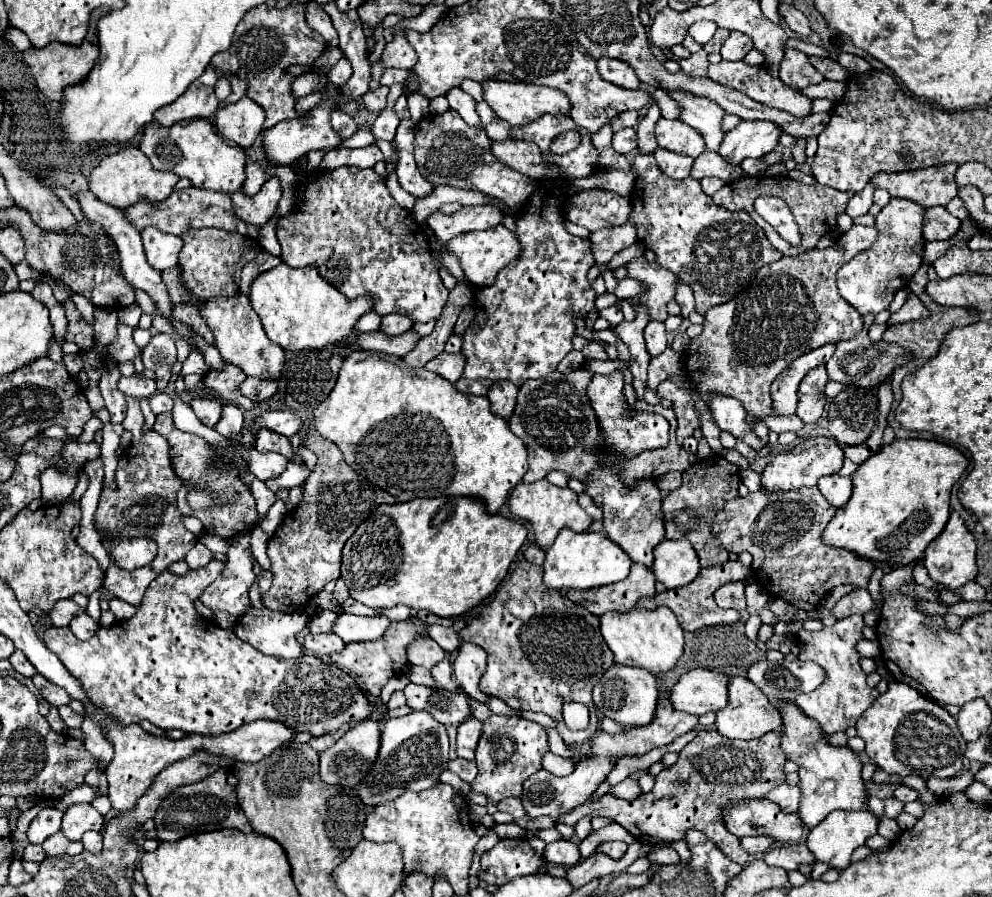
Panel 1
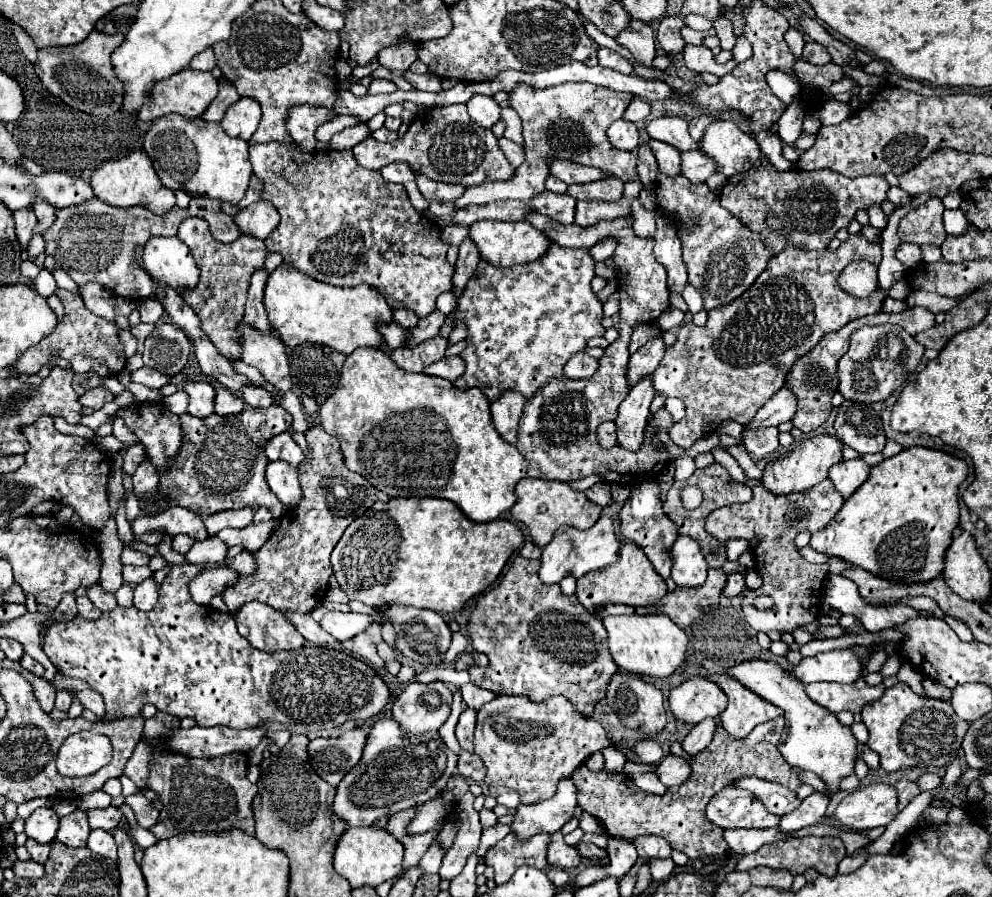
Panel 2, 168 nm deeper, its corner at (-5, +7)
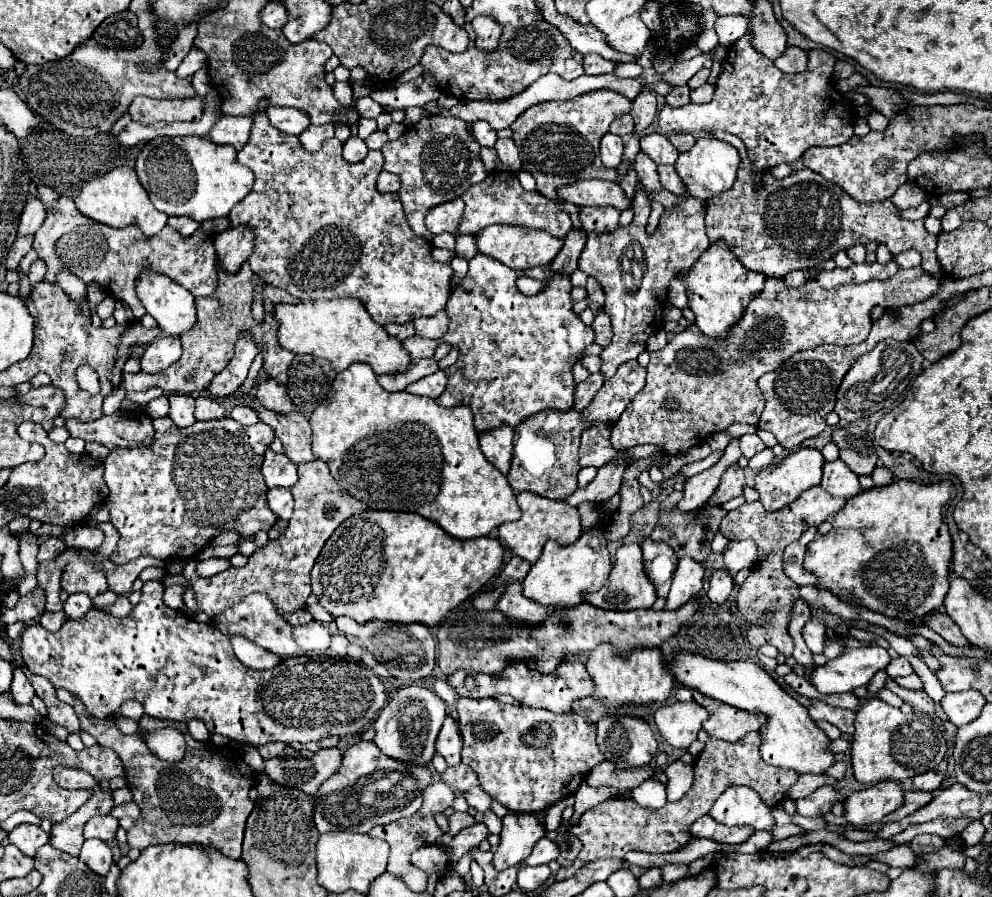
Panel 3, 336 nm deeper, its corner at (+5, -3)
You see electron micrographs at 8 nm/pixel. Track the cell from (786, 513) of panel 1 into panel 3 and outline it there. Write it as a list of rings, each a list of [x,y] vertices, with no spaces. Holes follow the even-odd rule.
[[[815,485],[807,491],[803,491],[793,503],[789,503],[787,507],[779,509],[779,511],[765,511],[763,505],[759,501],[755,503],[743,503],[741,507],[729,511],[723,517],[723,523],[719,527],[719,531],[727,537],[727,539],[753,539],[759,547],[759,557],[757,557],[757,569],[753,569],[753,573],[745,579],[745,583],[739,589],[739,597],[737,597],[737,605],[739,611],[747,617],[747,615],[761,615],[763,611],[773,611],[771,615],[771,623],[767,625],[751,625],[751,629],[745,631],[745,639],[753,645],[753,647],[761,647],[765,643],[777,647],[777,651],[785,657],[793,655],[793,639],[787,631],[787,623],[791,619],[791,605],[793,599],[799,597],[799,587],[797,583],[793,583],[793,579],[789,579],[783,571],[783,549],[791,543],[797,541],[809,527],[813,525],[821,525],[827,517],[835,515],[843,505],[847,503],[845,497],[833,497],[829,495],[821,485]]]

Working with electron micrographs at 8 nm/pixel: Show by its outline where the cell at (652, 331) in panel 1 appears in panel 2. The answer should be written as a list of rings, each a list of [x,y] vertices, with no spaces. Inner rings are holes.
[[[661,335],[649,339],[637,353],[633,353],[631,355],[631,365],[629,365],[631,385],[635,385],[643,377],[651,375],[657,369],[657,365],[661,363],[663,355],[665,355],[665,343],[663,343]]]

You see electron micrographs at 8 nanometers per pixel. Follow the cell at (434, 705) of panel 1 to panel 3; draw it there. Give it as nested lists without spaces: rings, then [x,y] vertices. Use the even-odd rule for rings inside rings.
[[[409,685],[399,689],[389,703],[379,713],[377,721],[373,723],[375,737],[373,743],[391,759],[403,763],[415,763],[421,767],[429,767],[435,755],[435,739],[439,735],[441,723],[445,719],[445,701],[437,697],[433,691],[417,685]]]

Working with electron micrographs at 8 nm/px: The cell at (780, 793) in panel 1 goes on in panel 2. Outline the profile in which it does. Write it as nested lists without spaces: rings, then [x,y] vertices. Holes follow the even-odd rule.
[[[743,777],[743,779],[735,781],[735,785],[749,791],[755,797],[759,797],[763,801],[763,805],[767,805],[767,811],[771,811],[771,813],[775,813],[779,817],[791,813],[801,803],[801,799],[797,797],[795,791],[787,789],[785,785],[765,781],[765,779]]]

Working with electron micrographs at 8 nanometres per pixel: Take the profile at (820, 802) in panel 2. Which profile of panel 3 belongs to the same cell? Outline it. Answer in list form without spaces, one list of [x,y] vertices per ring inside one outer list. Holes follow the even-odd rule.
[[[825,785],[825,787],[819,787],[817,791],[813,791],[809,797],[797,799],[795,805],[797,805],[797,813],[803,817],[823,817],[825,813],[831,811],[833,803],[843,803],[845,799],[847,797],[841,795],[835,787]]]

